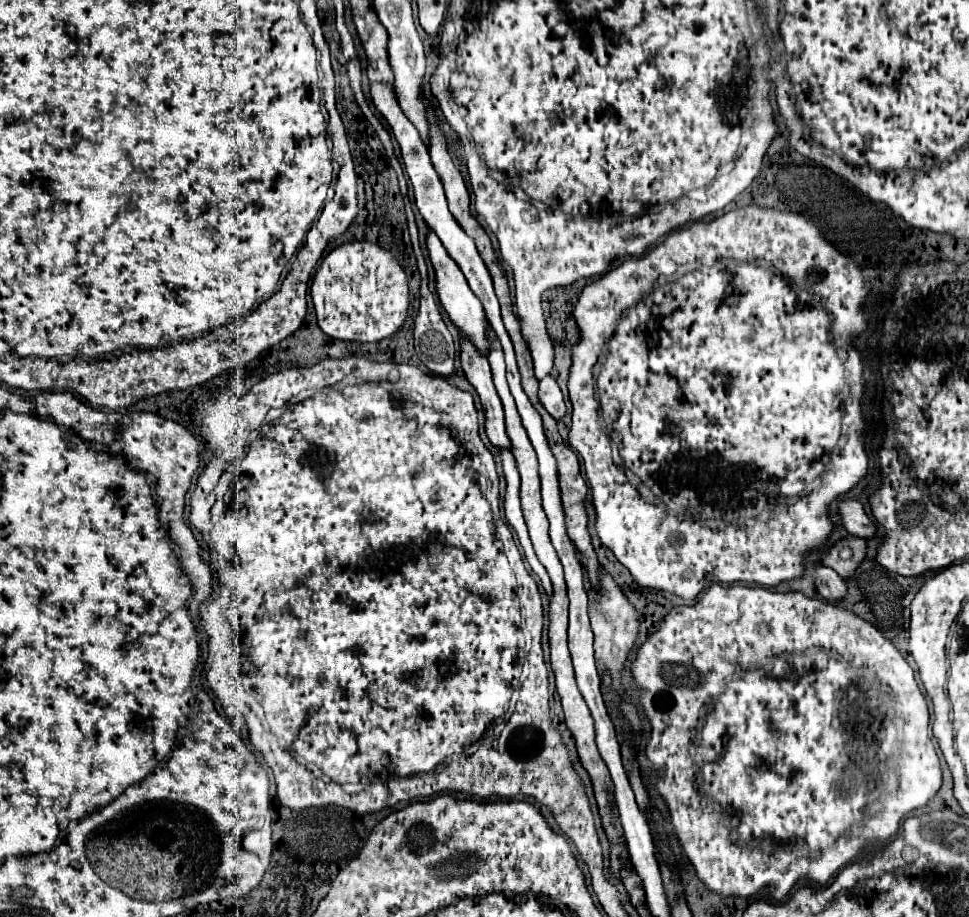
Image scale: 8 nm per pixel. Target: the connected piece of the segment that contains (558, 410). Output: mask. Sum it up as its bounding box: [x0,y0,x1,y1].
[539,375,565,419]

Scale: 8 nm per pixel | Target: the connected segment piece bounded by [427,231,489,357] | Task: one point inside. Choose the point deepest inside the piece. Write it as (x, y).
(465, 310)

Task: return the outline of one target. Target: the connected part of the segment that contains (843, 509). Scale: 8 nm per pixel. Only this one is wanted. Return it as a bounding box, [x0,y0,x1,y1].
[839,499,875,539]

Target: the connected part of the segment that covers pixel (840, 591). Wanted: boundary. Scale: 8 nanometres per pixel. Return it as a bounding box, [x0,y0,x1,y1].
[815,563,847,601]

